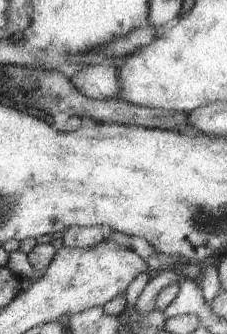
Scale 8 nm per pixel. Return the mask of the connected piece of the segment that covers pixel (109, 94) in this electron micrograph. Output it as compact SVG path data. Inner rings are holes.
M88 65L83 66L75 77L71 77L70 82L77 91L87 97L96 100L115 98L119 91L116 73L116 67L113 65Z

